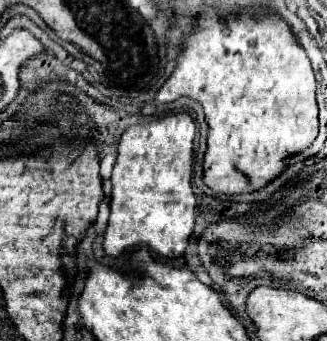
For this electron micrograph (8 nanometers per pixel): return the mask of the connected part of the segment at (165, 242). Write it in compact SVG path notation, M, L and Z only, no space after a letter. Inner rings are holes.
M176 112L152 120L148 124L128 126L118 144L118 158L112 170L112 198L110 220L104 234L104 250L110 256L118 256L124 248L144 244L156 260L169 261L184 254L188 238L194 230L196 196L192 192L192 164L194 164L194 136L196 124L188 112Z

